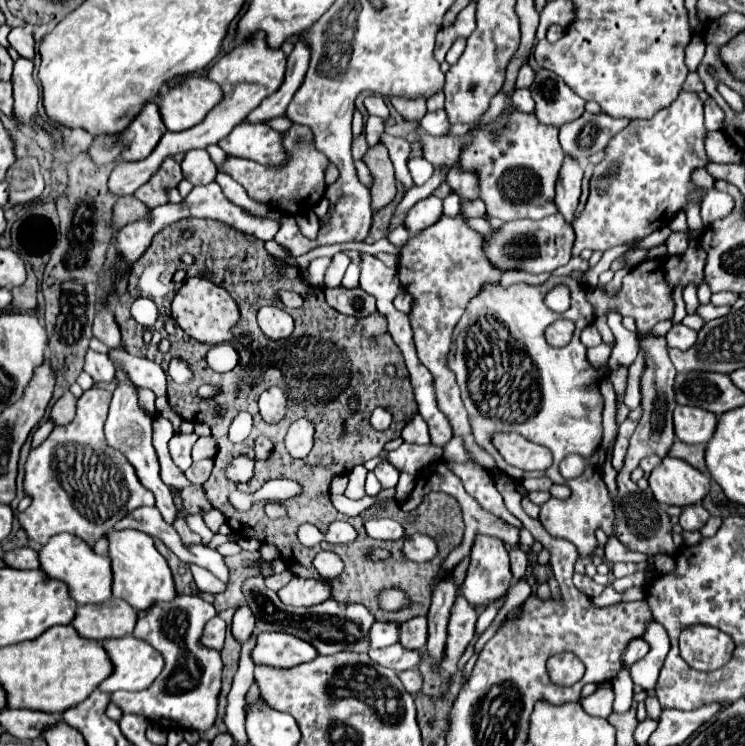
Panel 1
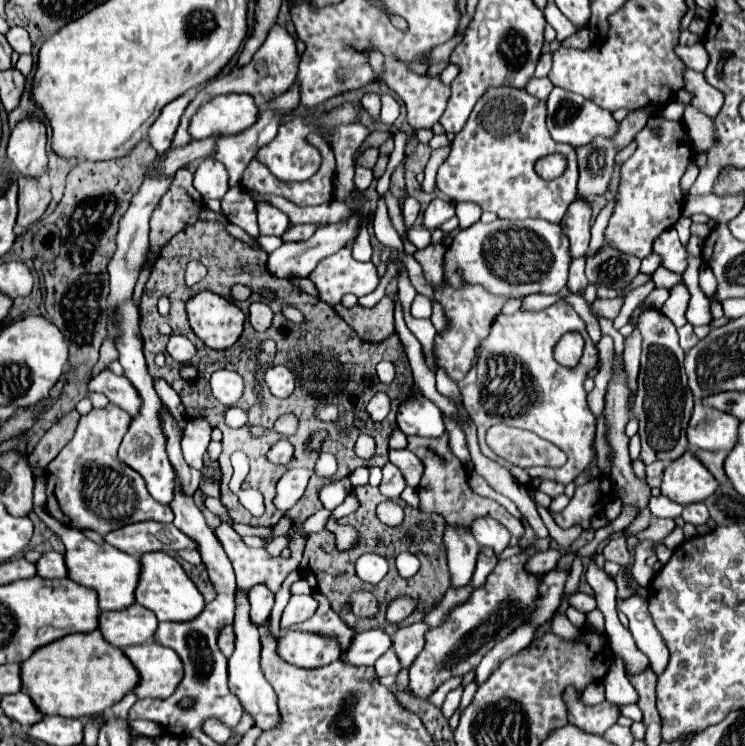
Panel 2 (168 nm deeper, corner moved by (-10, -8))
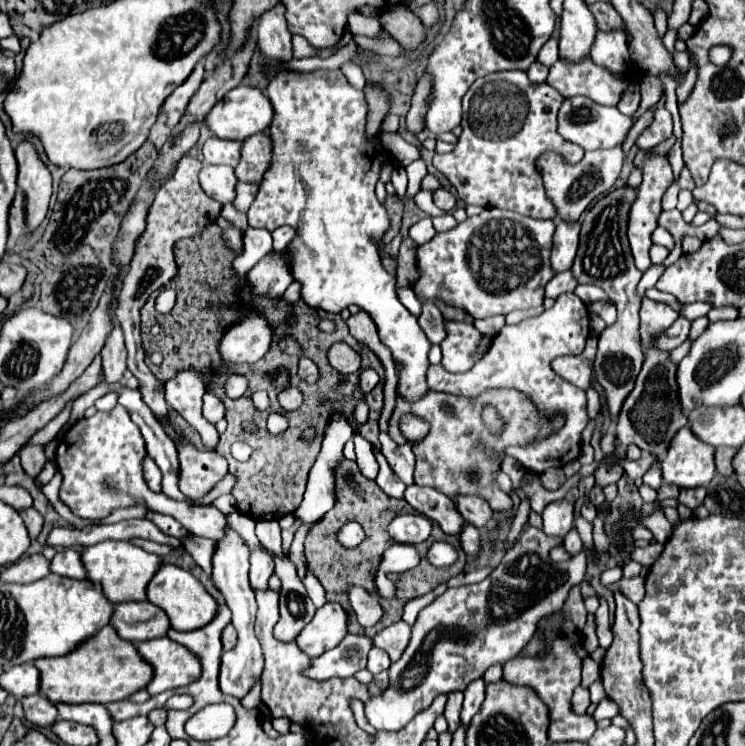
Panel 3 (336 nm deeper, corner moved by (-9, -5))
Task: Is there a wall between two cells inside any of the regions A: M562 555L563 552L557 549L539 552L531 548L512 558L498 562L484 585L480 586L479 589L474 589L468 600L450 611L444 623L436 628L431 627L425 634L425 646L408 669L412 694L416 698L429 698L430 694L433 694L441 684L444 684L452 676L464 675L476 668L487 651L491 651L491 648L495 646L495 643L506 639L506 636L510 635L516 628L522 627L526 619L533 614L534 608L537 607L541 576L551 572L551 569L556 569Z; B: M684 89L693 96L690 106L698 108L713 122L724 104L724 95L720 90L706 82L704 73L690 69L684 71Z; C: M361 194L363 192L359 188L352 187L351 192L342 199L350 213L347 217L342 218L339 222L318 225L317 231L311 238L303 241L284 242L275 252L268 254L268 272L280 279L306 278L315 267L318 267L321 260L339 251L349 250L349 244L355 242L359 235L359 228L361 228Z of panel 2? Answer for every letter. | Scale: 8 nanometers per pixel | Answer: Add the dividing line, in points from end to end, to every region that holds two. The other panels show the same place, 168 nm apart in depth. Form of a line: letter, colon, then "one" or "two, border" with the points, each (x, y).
A: two, border (536, 552), (525, 561), (524, 566), (527, 571), (540, 576)
B: one
C: one

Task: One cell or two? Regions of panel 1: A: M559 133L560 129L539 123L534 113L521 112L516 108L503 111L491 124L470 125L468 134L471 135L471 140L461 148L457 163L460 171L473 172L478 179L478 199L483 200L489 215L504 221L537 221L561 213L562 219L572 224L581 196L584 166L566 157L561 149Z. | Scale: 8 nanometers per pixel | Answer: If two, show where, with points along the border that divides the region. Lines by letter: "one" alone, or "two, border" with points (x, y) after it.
A: two, border (566, 157), (560, 167), (555, 183), (554, 203), (558, 212)

